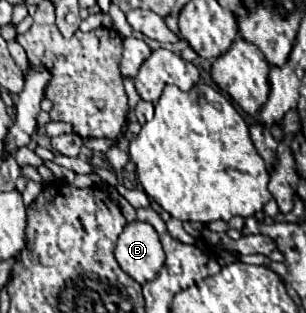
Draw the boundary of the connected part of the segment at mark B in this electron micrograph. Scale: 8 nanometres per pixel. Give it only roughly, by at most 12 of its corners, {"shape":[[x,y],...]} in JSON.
{"shape":[[127,223],[115,259],[137,283],[155,279],[165,253],[153,225]]}

